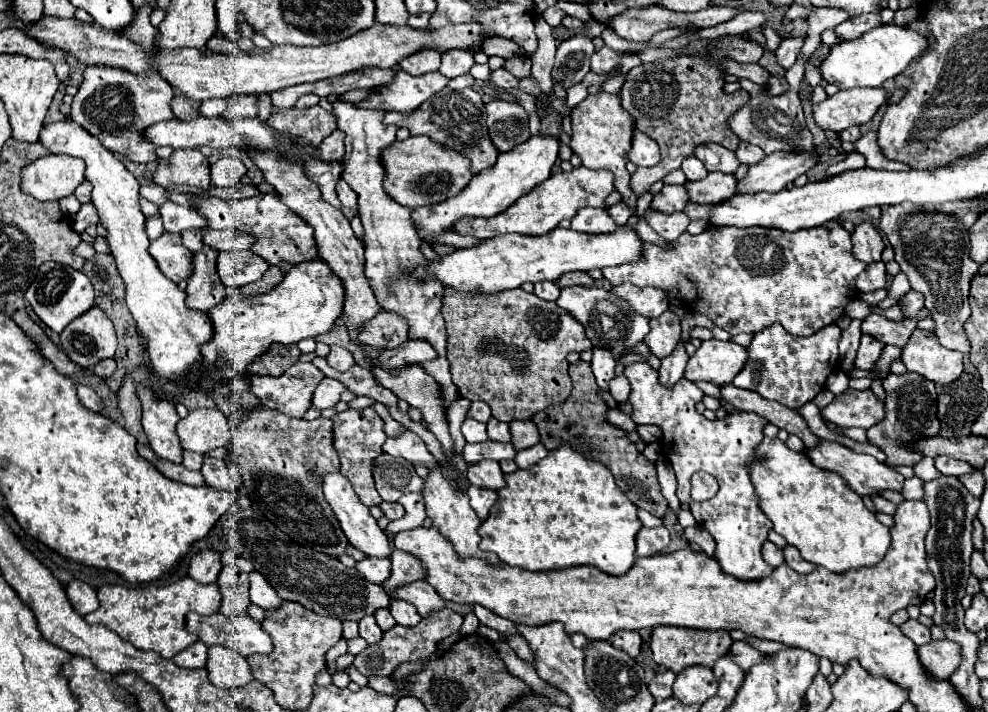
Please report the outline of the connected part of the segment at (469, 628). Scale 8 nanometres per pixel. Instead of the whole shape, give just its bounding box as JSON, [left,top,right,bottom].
[460,613,480,635]

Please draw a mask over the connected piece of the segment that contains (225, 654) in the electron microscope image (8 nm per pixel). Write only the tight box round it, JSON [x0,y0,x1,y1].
[206,646,252,688]

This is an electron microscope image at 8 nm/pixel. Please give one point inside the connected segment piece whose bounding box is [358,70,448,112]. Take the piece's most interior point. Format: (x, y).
(407, 93)

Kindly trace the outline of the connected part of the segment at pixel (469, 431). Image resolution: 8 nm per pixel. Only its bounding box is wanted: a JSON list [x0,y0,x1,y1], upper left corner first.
[462,418,488,442]

